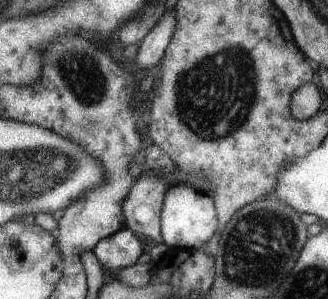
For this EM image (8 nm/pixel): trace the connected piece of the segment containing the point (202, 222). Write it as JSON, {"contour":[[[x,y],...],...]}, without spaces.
{"contour":[[[178,182],[166,189],[160,209],[159,233],[162,243],[171,249],[197,250],[214,237],[218,221],[209,194]]]}

